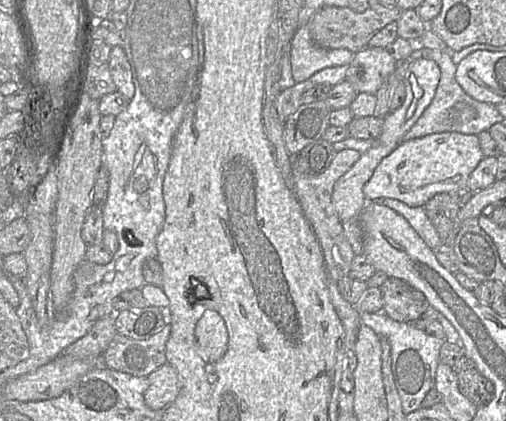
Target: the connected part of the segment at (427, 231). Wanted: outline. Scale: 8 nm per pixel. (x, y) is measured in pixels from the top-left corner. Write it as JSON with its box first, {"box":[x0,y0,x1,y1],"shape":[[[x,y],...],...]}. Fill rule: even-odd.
{"box":[377,198,442,250],"shape":[[[383,198],[377,202],[380,202],[402,215],[432,250],[442,244],[442,239],[427,217],[424,206],[410,207],[392,198]]]}

